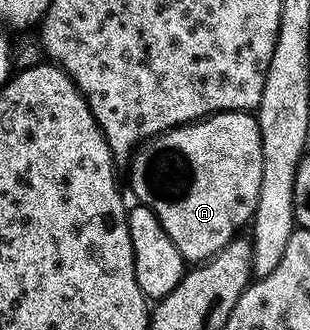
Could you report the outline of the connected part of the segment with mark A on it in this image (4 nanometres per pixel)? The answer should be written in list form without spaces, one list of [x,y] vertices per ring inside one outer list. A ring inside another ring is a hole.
[[[234,111],[231,113],[210,113],[209,116],[195,121],[191,125],[176,125],[174,129],[168,129],[166,133],[161,133],[158,137],[150,137],[134,152],[131,160],[128,162],[129,185],[133,188],[133,193],[137,196],[136,200],[142,205],[146,205],[153,214],[163,223],[163,231],[175,243],[175,247],[181,252],[182,257],[189,263],[200,263],[209,260],[216,255],[223,247],[227,247],[233,242],[233,238],[238,236],[241,229],[250,224],[253,220],[253,213],[256,211],[259,189],[261,187],[262,173],[262,139],[260,127],[254,114],[249,111]]]

